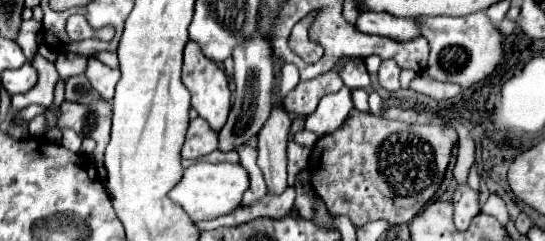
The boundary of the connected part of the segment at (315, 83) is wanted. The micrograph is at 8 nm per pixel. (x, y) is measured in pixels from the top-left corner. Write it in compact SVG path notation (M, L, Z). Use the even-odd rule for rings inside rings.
M341 58L341 62L337 62L337 66L333 70L329 70L329 74L321 74L321 78L300 81L284 99L285 109L297 116L307 116L307 114L315 112L321 96L335 92L335 83L339 84L336 85L340 86L338 88L343 86L337 70L341 70L341 66L345 66L345 62L353 62L353 58Z

